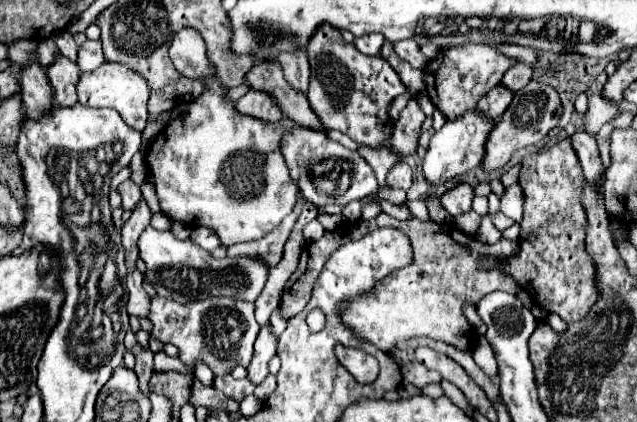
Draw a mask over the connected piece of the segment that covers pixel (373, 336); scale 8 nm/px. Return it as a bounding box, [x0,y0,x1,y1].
[340,218,520,352]

